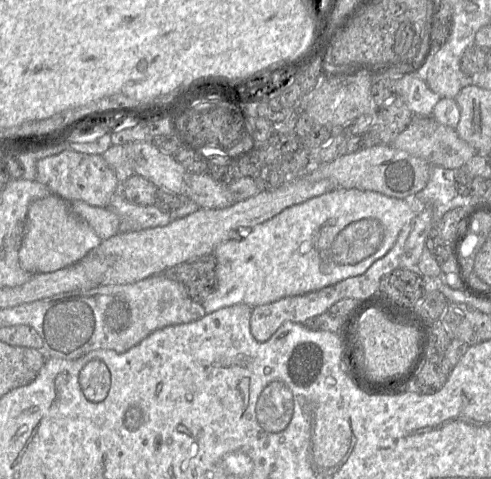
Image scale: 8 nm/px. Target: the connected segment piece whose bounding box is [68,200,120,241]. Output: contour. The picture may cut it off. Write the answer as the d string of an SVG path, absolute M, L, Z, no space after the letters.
M81 200L68 202L71 211L88 223L103 241L119 233L119 218L109 207L97 207Z

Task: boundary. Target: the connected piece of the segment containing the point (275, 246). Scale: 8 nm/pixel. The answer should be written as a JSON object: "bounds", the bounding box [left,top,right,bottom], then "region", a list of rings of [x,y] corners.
{"bounds":[202,188,415,314],"region":[[[335,188],[325,194],[313,197],[301,204],[286,208],[273,218],[254,226],[245,228],[246,231],[236,233],[236,237],[220,243],[213,255],[216,259],[215,274],[217,279],[216,290],[202,303],[206,314],[213,313],[221,308],[230,307],[237,304],[244,304],[251,308],[269,304],[285,297],[300,296],[308,294],[327,286],[336,284],[350,277],[359,276],[365,273],[368,268],[378,259],[385,256],[394,246],[401,230],[405,225],[411,225],[415,218],[413,203],[410,200],[390,197],[374,191],[360,189]]]}

